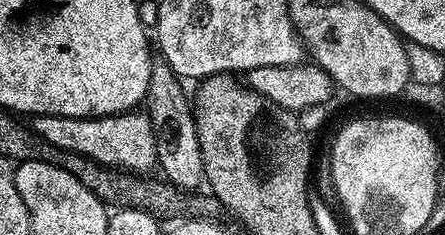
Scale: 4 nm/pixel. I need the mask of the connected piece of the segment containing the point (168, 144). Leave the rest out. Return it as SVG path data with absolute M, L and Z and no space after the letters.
M154 61L152 75L146 92L145 108L150 126L154 128L154 156L161 176L183 191L194 191L204 181L204 159L201 158L200 139L197 138L195 110L191 100L186 99L186 89L178 74L165 61Z

